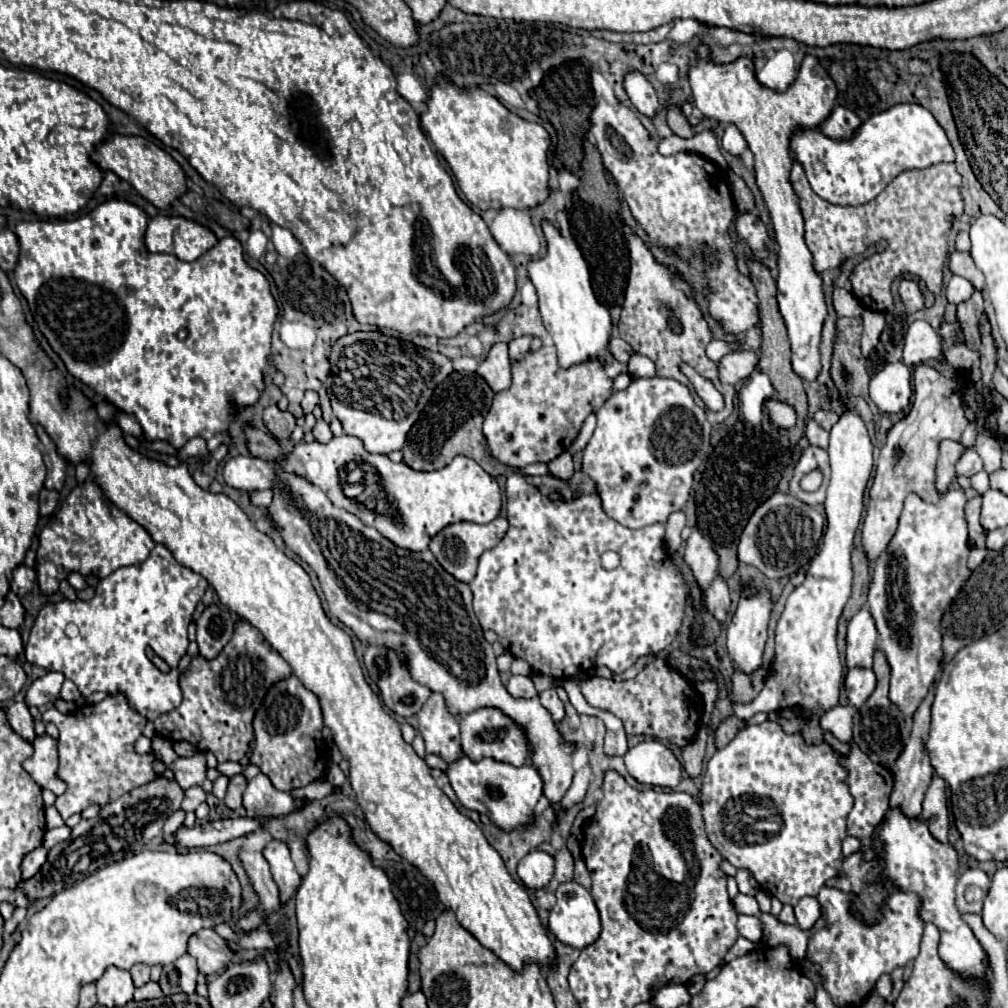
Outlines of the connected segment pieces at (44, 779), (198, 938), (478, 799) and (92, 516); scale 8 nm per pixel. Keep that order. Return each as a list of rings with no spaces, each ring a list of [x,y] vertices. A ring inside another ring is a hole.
[[[41,734],[33,740],[33,756],[23,762],[23,768],[33,776],[33,780],[41,788],[49,788],[53,794],[65,792],[65,782],[57,776],[59,754],[57,754],[57,740],[49,734]]]
[[[199,930],[195,936],[191,936],[187,952],[197,960],[199,972],[205,976],[215,976],[221,972],[235,954],[227,940],[223,940],[215,930]]]
[[[467,756],[449,764],[447,770],[449,782],[459,798],[459,802],[467,810],[475,810],[479,814],[489,816],[489,820],[501,830],[515,830],[519,826],[531,826],[535,820],[535,806],[543,796],[543,782],[539,772],[533,766],[511,766],[501,764],[493,758],[483,758],[481,762],[471,762]]]
[[[87,480],[71,490],[61,508],[51,516],[49,524],[39,534],[35,568],[41,592],[55,594],[57,584],[65,580],[69,572],[105,578],[121,566],[141,564],[147,560],[153,546],[155,542],[149,532],[111,504],[93,480]]]

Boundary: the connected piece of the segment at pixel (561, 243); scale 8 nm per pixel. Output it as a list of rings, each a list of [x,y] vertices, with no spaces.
[[[543,220],[543,232],[547,238],[547,254],[529,262],[529,278],[537,288],[543,326],[557,348],[559,366],[569,368],[591,358],[605,362],[609,354],[613,320],[609,310],[601,306],[593,294],[587,262],[583,260],[577,244],[565,238],[555,224]]]

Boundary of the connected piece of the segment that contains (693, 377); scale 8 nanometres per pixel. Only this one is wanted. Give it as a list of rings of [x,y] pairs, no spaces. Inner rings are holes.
[[[681,364],[683,374],[689,378],[689,382],[693,384],[693,388],[698,396],[701,397],[704,404],[709,410],[720,411],[724,407],[724,399],[722,394],[709,382],[707,378],[699,376],[691,366]]]

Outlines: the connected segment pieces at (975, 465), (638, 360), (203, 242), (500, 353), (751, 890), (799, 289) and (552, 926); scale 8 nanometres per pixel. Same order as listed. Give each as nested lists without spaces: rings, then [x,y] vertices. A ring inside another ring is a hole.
[[[967,448],[967,450],[961,454],[959,462],[955,464],[957,476],[973,476],[973,474],[977,474],[979,470],[983,470],[983,462],[981,462],[979,454],[977,454],[973,448]]]
[[[633,354],[631,360],[629,360],[629,376],[633,380],[637,378],[653,378],[657,372],[655,372],[655,364],[647,358],[647,356],[641,356],[641,354]]]
[[[157,214],[149,220],[143,244],[153,254],[173,254],[179,260],[193,262],[215,246],[217,238],[193,220]]]
[[[495,344],[487,358],[479,362],[477,374],[491,386],[495,394],[507,390],[511,386],[511,362],[507,356],[507,346]]]
[[[737,870],[735,880],[737,880],[737,886],[739,886],[739,892],[743,892],[747,896],[755,896],[757,894],[759,884],[755,882],[755,878],[753,878],[753,874],[749,870]]]
[[[699,46],[697,66],[689,68],[689,84],[699,112],[705,118],[711,118],[719,124],[735,124],[739,132],[745,136],[749,150],[753,152],[757,184],[771,214],[775,242],[779,246],[777,302],[791,340],[793,370],[799,373],[801,378],[813,381],[821,372],[819,346],[823,322],[827,318],[827,304],[823,294],[823,280],[815,272],[813,256],[805,244],[805,228],[799,198],[789,182],[789,172],[793,166],[789,142],[795,130],[819,128],[827,120],[837,100],[835,82],[823,70],[815,56],[805,56],[797,80],[785,92],[775,92],[755,80],[753,62],[749,58],[739,58],[731,64],[713,64],[709,50],[705,46]]]
[[[571,880],[557,886],[555,898],[557,902],[549,912],[549,930],[555,938],[579,950],[595,942],[601,932],[601,920],[589,890]]]

